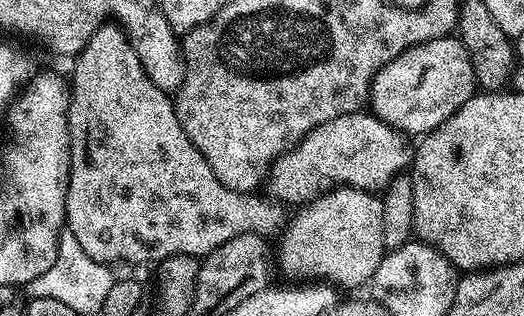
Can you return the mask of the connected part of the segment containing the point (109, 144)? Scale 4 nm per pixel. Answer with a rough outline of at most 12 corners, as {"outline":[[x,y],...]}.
{"outline":[[127,32],[69,78],[64,216],[108,265],[282,236],[185,137]]}

